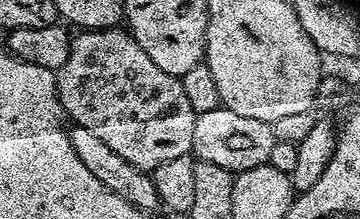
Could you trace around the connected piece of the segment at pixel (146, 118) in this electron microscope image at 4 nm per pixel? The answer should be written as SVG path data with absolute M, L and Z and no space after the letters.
M124 27L78 31L69 41L67 62L56 69L55 75L62 113L68 119L70 116L76 127L91 130L91 134L96 134L106 146L115 150L115 154L119 154L119 158L131 162L131 166L152 173L154 168L163 166L163 162L192 153L198 115L193 112L180 79L167 74L167 70L159 70L159 66L147 58L147 50L143 50L143 46L139 46Z

